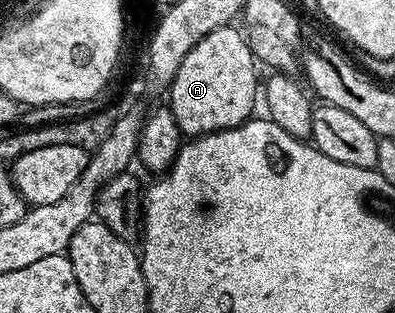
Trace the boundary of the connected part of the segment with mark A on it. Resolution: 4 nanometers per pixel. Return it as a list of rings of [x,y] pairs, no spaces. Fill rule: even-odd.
[[[236,25],[220,26],[215,32],[203,36],[187,56],[183,56],[183,64],[179,64],[179,72],[175,72],[172,82],[167,87],[169,102],[167,109],[173,113],[179,124],[182,135],[200,136],[216,130],[235,128],[248,122],[254,113],[253,105],[259,102],[259,78],[257,82],[258,63],[253,56],[246,35],[236,30]]]

